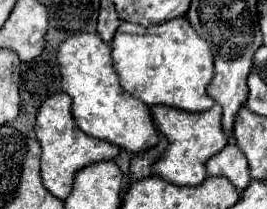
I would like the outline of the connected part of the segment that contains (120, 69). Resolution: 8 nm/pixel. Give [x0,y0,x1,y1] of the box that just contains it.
[111,18,215,112]

